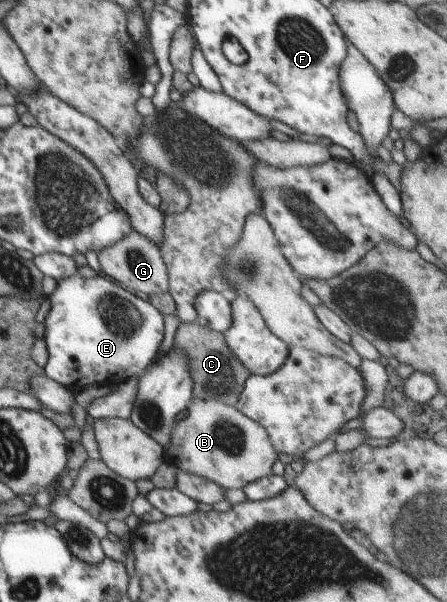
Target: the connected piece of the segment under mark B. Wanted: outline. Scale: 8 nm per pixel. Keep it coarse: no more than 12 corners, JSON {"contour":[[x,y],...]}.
{"contour":[[195,398],[167,461],[226,491],[272,474],[278,454],[235,406]]}

